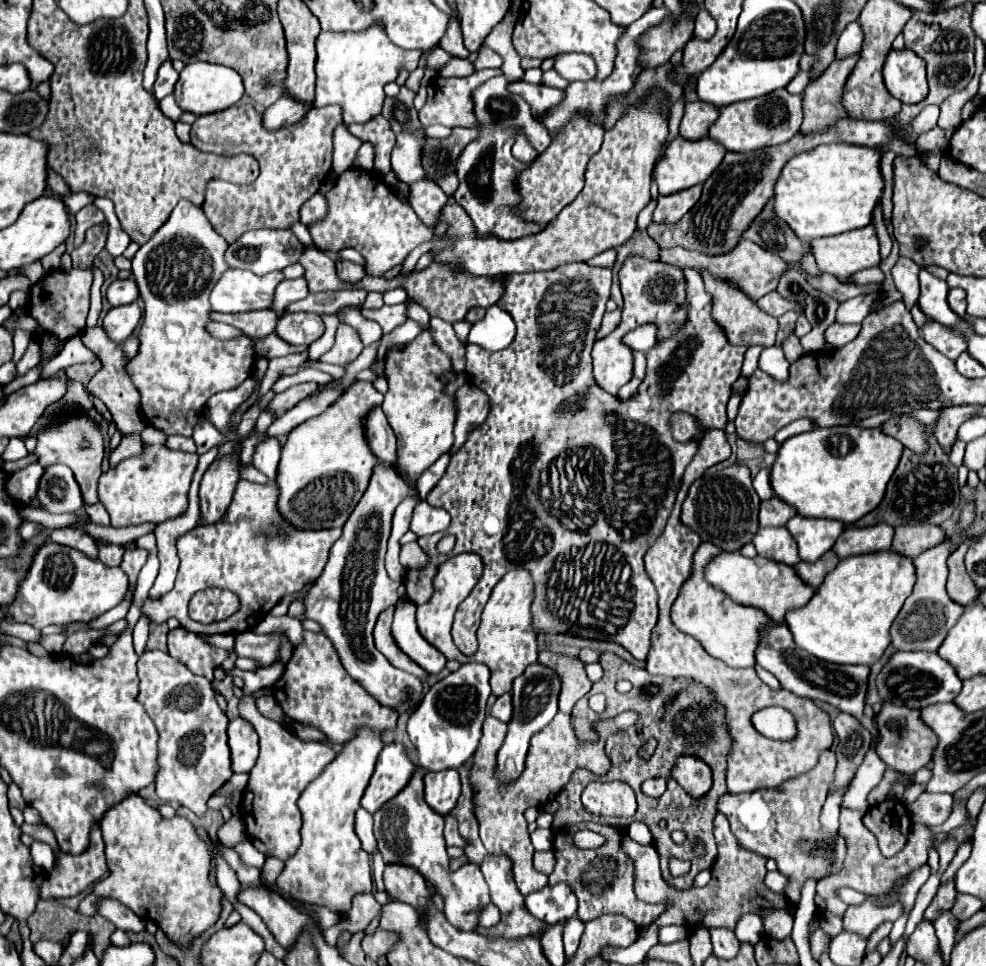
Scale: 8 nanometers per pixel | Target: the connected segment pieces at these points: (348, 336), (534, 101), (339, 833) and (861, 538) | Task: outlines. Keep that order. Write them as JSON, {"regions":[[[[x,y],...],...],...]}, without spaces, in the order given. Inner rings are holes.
{"regions":[[[[340,322],[338,326],[338,332],[336,332],[336,340],[334,340],[334,346],[320,358],[322,362],[328,362],[328,364],[338,364],[338,366],[346,366],[348,362],[352,362],[358,354],[362,352],[362,342],[358,338],[358,332]]],[[[516,80],[508,84],[508,92],[524,98],[530,104],[530,112],[534,118],[542,118],[552,106],[564,100],[564,90],[548,88],[544,84],[528,84],[524,80]]],[[[360,730],[336,760],[302,792],[298,800],[302,812],[302,844],[298,852],[286,860],[282,874],[276,878],[276,886],[282,892],[300,902],[326,906],[340,916],[352,908],[356,894],[372,892],[370,856],[354,832],[354,814],[360,808],[360,798],[374,772],[380,750],[380,734]]],[[[876,524],[870,528],[846,528],[832,546],[832,550],[836,552],[838,558],[890,550],[892,534],[894,528],[888,524]]]]}

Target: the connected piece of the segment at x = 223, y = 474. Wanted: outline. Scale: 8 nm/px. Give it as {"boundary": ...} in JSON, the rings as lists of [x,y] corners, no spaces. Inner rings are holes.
{"boundary":[[[230,456],[214,460],[200,482],[200,520],[198,526],[208,526],[220,520],[232,500],[238,482],[238,462]]]}

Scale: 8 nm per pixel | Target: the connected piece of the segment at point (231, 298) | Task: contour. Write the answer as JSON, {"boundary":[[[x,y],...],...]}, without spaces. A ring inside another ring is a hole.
{"boundary":[[[228,270],[214,284],[210,304],[216,312],[248,312],[268,308],[272,304],[274,288],[282,278],[282,272],[256,276],[248,270]]]}

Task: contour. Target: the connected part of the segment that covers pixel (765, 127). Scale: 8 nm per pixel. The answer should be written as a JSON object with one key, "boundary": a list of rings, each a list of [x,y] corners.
{"boundary":[[[784,88],[760,96],[756,100],[744,100],[728,104],[720,110],[718,120],[710,126],[710,138],[732,152],[750,152],[764,146],[776,146],[790,140],[802,124],[802,96],[792,96]]]}

